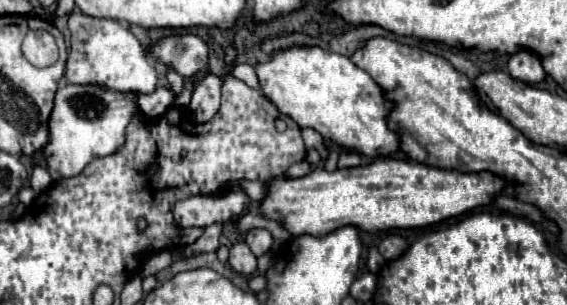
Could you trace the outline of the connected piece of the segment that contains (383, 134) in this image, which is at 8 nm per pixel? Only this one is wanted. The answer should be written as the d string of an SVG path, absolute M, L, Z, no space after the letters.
M293 45L257 63L255 73L265 97L301 129L311 127L325 139L367 157L387 157L399 149L397 133L389 131L385 123L391 105L383 99L381 87L369 73L353 65L349 57L321 47Z

